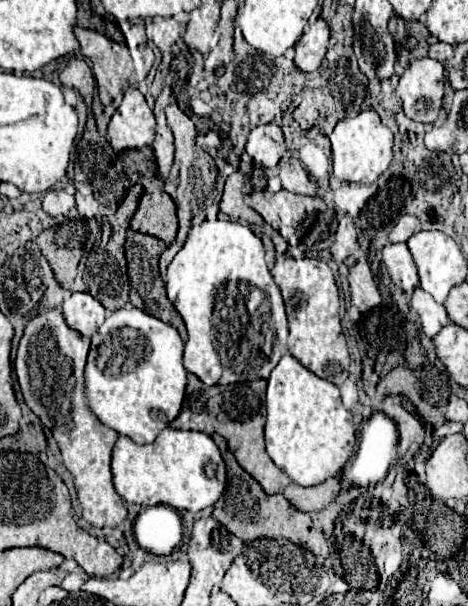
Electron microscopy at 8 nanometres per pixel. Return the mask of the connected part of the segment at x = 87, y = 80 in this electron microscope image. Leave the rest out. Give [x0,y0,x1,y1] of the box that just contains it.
[59,59,95,103]

